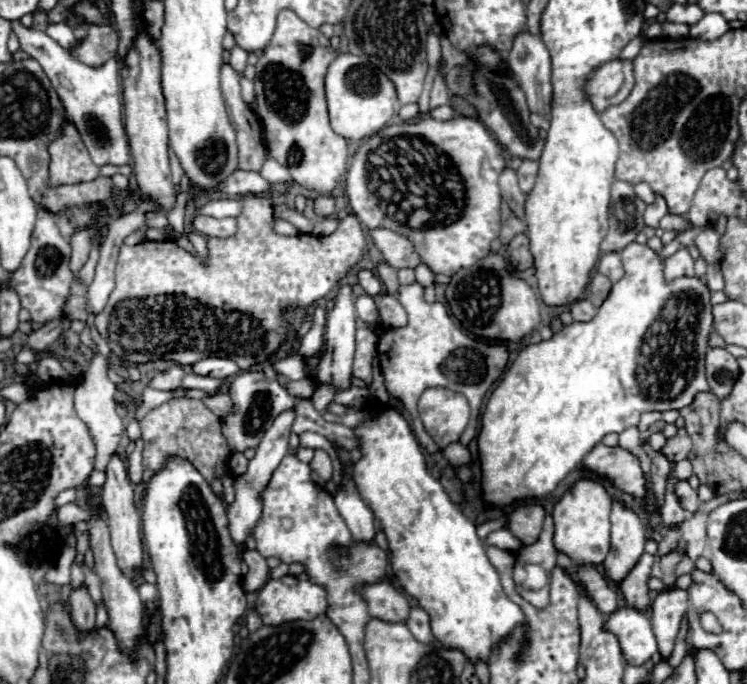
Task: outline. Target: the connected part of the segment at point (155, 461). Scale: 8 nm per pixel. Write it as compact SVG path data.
M182 397L182 399L172 399L168 403L162 403L140 421L140 429L142 429L142 441L144 441L144 451L142 451L144 485L148 485L152 475L164 469L170 457L182 457L190 461L206 481L212 481L216 477L220 479L224 475L224 461L230 455L230 447L226 443L226 437L222 435L220 417L214 415L204 405L204 401Z

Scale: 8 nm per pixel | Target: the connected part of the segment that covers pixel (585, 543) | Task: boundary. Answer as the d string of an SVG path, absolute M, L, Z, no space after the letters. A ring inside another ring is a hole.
M592 479L576 481L552 511L556 551L568 555L578 565L600 565L610 551L610 507L612 499L602 483Z

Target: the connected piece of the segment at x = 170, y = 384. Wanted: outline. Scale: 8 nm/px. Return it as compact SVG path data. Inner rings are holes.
M176 365L164 373L158 373L152 381L150 381L150 387L152 389L162 389L162 391L174 391L176 387L182 385L182 379L186 377L186 371L184 367Z

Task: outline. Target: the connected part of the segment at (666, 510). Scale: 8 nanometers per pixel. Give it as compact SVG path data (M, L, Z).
M668 477L668 481L666 481L666 503L662 507L662 521L666 527L676 527L688 519L688 513L680 507L678 497L674 493L674 483L676 483L676 477Z

